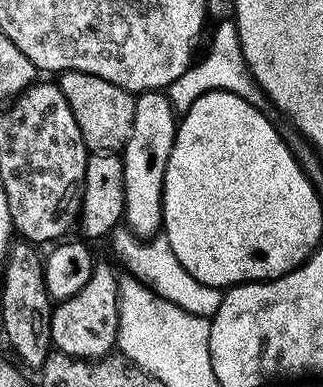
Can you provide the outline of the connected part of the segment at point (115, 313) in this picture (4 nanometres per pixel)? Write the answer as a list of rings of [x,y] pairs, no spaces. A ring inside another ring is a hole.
[[[96,263],[89,282],[81,286],[76,296],[58,301],[51,310],[51,342],[56,352],[72,356],[74,360],[101,360],[112,355],[119,338],[119,282],[120,277],[107,264]]]

